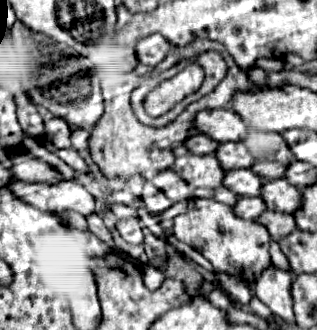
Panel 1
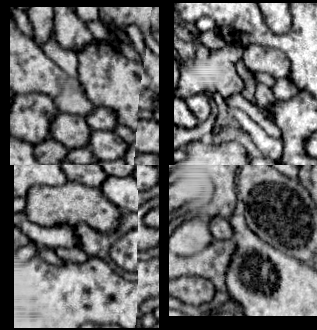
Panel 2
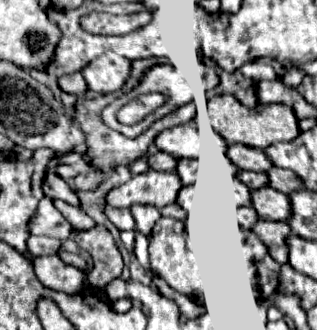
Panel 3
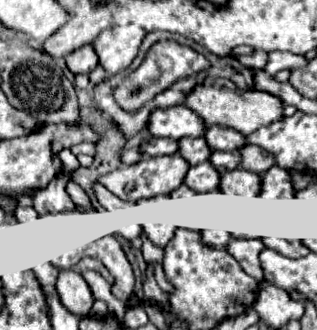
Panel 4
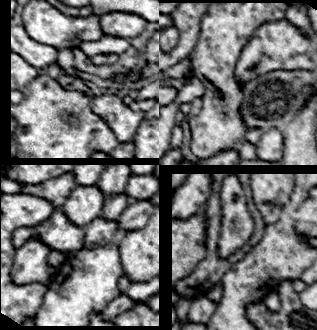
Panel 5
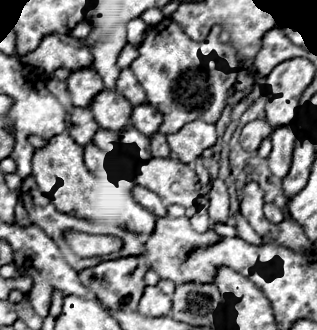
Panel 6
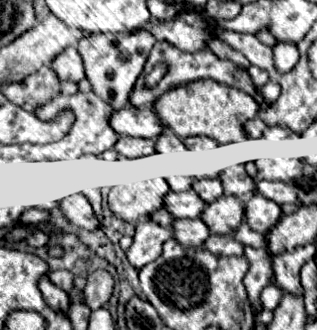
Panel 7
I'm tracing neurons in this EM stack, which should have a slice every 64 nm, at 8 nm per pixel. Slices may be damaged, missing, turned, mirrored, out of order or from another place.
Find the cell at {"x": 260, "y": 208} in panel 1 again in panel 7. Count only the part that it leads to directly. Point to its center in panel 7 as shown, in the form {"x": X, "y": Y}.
{"x": 190, "y": 233}

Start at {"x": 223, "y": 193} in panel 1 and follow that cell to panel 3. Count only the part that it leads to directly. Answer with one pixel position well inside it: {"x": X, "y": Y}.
{"x": 174, "y": 210}

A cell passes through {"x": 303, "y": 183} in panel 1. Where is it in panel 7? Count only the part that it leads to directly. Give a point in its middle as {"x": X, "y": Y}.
{"x": 235, "y": 179}

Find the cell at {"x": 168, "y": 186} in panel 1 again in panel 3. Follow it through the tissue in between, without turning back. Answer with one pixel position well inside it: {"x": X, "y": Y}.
{"x": 146, "y": 217}

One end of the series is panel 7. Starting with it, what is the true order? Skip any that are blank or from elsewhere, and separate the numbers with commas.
7, 6, 5, 4, 3, 2, 1

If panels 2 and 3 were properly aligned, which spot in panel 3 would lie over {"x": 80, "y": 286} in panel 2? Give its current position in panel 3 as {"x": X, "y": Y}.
{"x": 248, "y": 44}

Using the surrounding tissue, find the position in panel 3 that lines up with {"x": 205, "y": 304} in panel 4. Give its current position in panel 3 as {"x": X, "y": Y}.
{"x": 184, "y": 293}

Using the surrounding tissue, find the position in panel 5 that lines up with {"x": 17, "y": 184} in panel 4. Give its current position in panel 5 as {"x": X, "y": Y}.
{"x": 199, "y": 30}

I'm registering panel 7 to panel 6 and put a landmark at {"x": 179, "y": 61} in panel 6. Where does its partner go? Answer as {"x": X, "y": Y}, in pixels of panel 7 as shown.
{"x": 209, "y": 297}

